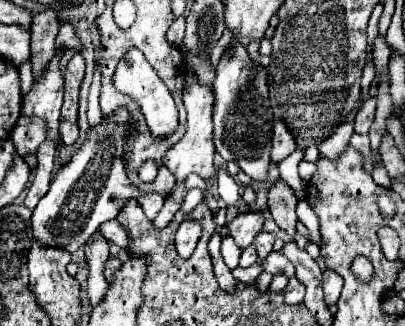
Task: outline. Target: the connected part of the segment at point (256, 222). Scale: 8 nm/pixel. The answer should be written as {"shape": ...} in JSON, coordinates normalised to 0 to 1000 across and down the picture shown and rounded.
{"shape":[[[605,647],[605,653],[590,653],[560,696],[565,696],[570,727],[580,733],[580,745],[595,764],[605,764],[644,715],[649,678],[654,672],[649,672],[649,653],[644,647]]]}

